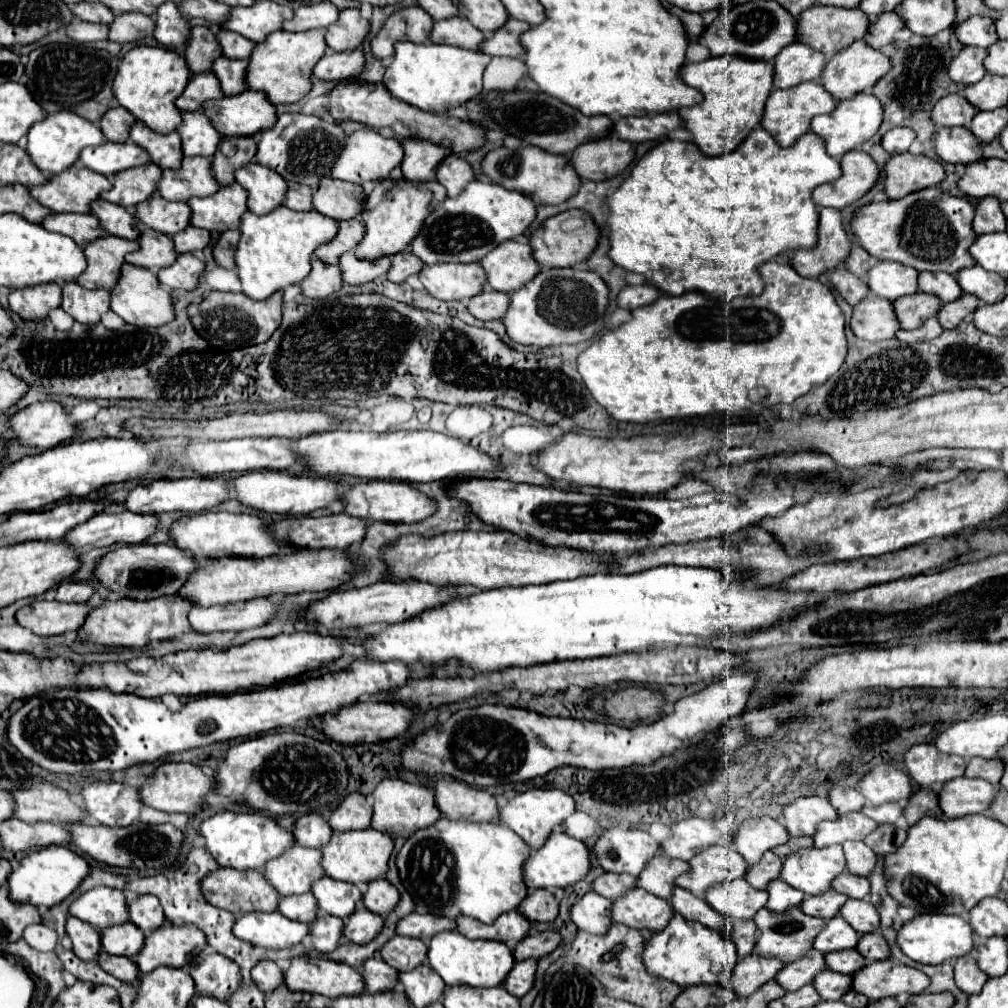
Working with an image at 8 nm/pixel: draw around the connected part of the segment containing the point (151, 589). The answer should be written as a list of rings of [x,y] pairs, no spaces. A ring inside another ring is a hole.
[[[133,544],[133,546],[119,546],[105,556],[97,560],[97,566],[93,570],[99,584],[109,588],[111,592],[119,594],[121,598],[131,600],[151,600],[159,596],[171,596],[177,594],[183,586],[185,578],[197,570],[205,560],[193,562],[189,552],[179,550],[171,544]]]

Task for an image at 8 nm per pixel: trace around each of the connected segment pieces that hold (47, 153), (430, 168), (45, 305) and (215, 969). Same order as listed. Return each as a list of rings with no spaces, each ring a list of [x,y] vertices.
[[[63,110],[57,114],[49,114],[43,122],[33,124],[27,134],[27,140],[29,140],[27,152],[33,158],[33,162],[39,166],[39,170],[53,176],[53,174],[61,174],[69,166],[73,166],[79,160],[79,154],[83,148],[99,146],[101,142],[105,142],[105,136],[97,124],[91,124],[85,118]]]
[[[409,140],[403,142],[405,160],[401,164],[403,178],[409,182],[429,182],[435,180],[437,166],[451,154],[449,148],[441,148],[427,140]]]
[[[45,284],[35,288],[21,288],[9,294],[9,306],[25,320],[41,320],[53,308],[61,306],[61,286]]]
[[[201,954],[197,962],[189,968],[189,974],[195,980],[197,992],[203,996],[211,996],[217,1000],[231,998],[241,986],[239,966],[221,956],[221,954]]]

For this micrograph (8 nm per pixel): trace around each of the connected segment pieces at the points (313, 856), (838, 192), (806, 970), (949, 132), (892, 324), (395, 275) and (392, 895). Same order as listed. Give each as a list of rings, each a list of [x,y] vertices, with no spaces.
[[[293,844],[293,850],[283,854],[283,858],[269,862],[263,874],[281,896],[311,892],[311,886],[325,876],[321,850]]]
[[[853,150],[845,158],[841,158],[843,176],[835,182],[821,184],[813,192],[813,200],[819,208],[837,208],[843,210],[863,198],[879,180],[879,166],[875,160],[861,152]]]
[[[809,950],[809,954],[805,954],[797,962],[787,964],[785,970],[781,970],[781,974],[777,974],[775,980],[785,990],[793,992],[793,990],[799,990],[799,988],[811,984],[815,980],[815,976],[823,970],[827,970],[825,954],[821,954],[819,950]]]
[[[939,128],[933,140],[937,156],[945,162],[967,166],[983,158],[981,142],[969,128]]]
[[[869,296],[865,302],[857,304],[851,320],[851,330],[857,338],[879,342],[895,338],[895,332],[899,330],[899,320],[895,316],[893,302],[879,296]]]
[[[405,250],[401,254],[395,254],[393,256],[393,262],[391,262],[391,268],[387,272],[387,278],[391,282],[405,282],[411,274],[419,274],[419,270],[423,268],[425,264],[411,252],[411,250]]]
[[[379,878],[369,882],[367,892],[363,894],[363,906],[375,914],[387,916],[389,912],[393,912],[399,898],[401,898],[399,890],[393,884],[389,884],[385,878]]]

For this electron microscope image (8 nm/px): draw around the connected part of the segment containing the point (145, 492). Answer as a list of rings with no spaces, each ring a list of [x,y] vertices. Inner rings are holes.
[[[193,476],[193,478],[183,478],[183,480],[157,480],[153,484],[147,486],[135,486],[133,490],[129,490],[125,500],[117,500],[115,506],[121,506],[129,512],[135,514],[159,514],[159,512],[185,512],[185,514],[197,514],[203,512],[207,508],[217,506],[219,502],[229,500],[229,488],[221,478],[201,478],[201,476]]]

